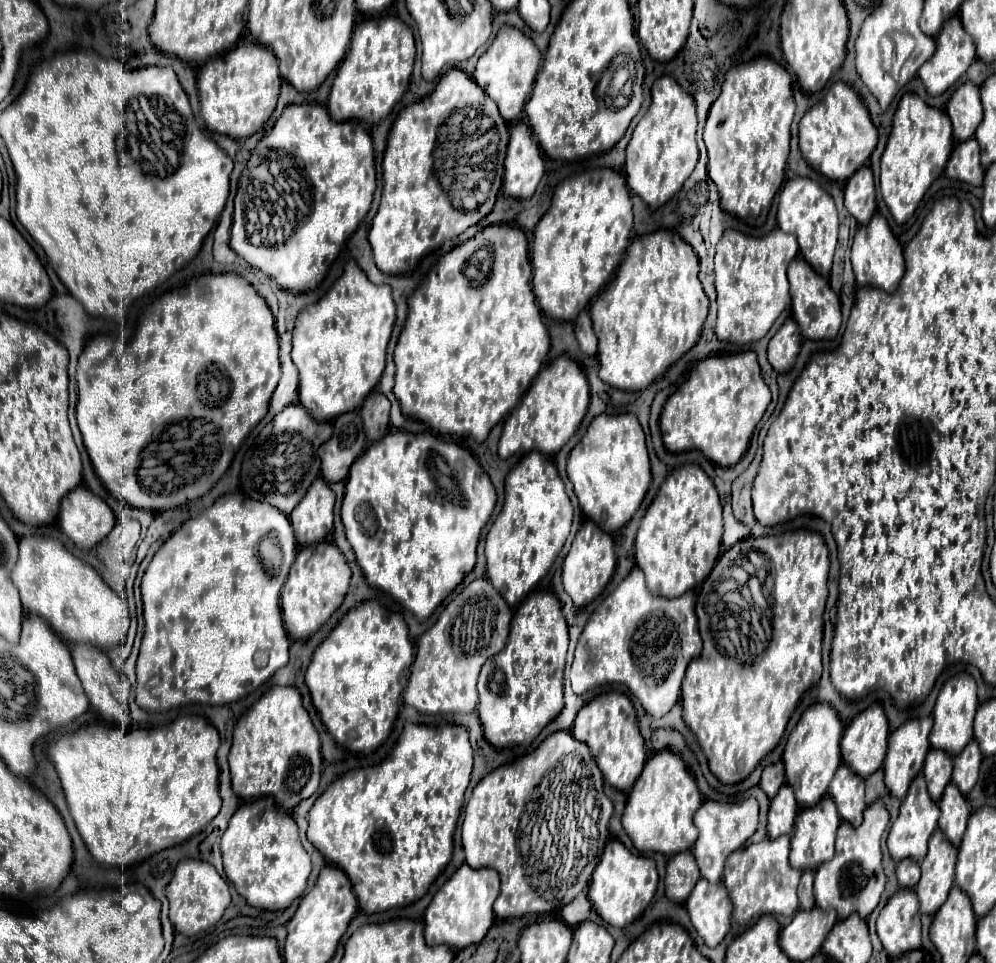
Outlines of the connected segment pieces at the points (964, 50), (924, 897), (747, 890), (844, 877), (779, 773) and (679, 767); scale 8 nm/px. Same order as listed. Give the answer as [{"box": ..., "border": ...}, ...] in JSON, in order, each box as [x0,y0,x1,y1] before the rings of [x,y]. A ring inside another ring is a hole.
[{"box":[918,16,974,96],"border":[[[952,16],[944,22],[940,34],[936,36],[936,52],[920,66],[918,76],[924,82],[928,94],[940,96],[962,74],[966,74],[974,60],[974,42],[970,42],[970,36],[964,32],[960,18]]]},{"box":[914,830,956,914],"border":[[[936,830],[930,836],[928,852],[922,866],[922,878],[914,888],[920,900],[922,914],[934,914],[938,906],[946,900],[952,884],[954,884],[954,862],[956,862],[956,846],[944,836],[942,830]]]},{"box":[722,836,802,924],"border":[[[780,836],[776,840],[764,838],[762,842],[748,844],[736,852],[732,852],[724,866],[722,882],[730,892],[734,910],[732,918],[738,924],[750,924],[762,914],[784,914],[790,916],[798,906],[798,880],[802,870],[796,870],[788,862],[790,852],[790,836]]]},{"box":[814,800,890,918],"border":[[[876,800],[874,804],[870,804],[866,810],[864,810],[864,822],[862,826],[854,828],[852,824],[848,822],[842,822],[840,828],[838,828],[838,834],[836,834],[836,852],[834,852],[834,858],[830,862],[824,862],[816,868],[814,872],[814,896],[816,896],[816,904],[818,906],[830,906],[832,910],[836,910],[838,914],[852,914],[852,912],[858,912],[860,918],[866,918],[880,902],[880,894],[884,892],[884,884],[886,884],[886,876],[884,876],[884,870],[882,870],[882,850],[880,850],[880,840],[882,840],[882,834],[886,830],[890,822],[890,814],[888,810],[884,808],[882,800]]]},{"box":[760,762,786,798],"border":[[[776,762],[776,764],[768,764],[762,770],[762,778],[760,778],[760,786],[766,792],[766,796],[774,798],[774,794],[778,792],[778,788],[786,782],[786,774],[784,774],[784,764]]]},{"box":[622,750,702,856],"border":[[[660,750],[648,758],[642,774],[632,786],[622,816],[622,826],[638,850],[672,856],[682,850],[692,850],[694,842],[698,840],[698,830],[692,822],[692,816],[700,804],[702,794],[680,754],[672,750]]]}]

